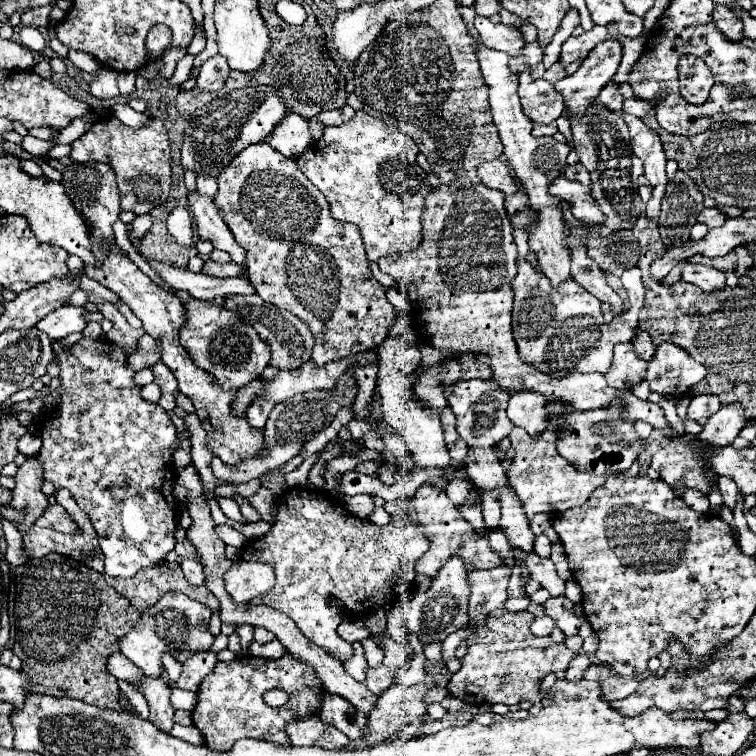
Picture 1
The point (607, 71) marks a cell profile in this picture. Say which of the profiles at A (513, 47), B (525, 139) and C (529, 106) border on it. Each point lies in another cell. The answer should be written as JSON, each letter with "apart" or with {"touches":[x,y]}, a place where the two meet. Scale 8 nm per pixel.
{"A":"apart","B":"apart","C":{"touches":[562,96]}}

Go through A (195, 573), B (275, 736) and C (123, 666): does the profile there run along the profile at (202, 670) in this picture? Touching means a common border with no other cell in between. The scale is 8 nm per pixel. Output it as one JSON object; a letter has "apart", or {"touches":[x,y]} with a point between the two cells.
{"A":"apart","B":{"touches":[206,676]},"C":"apart"}

